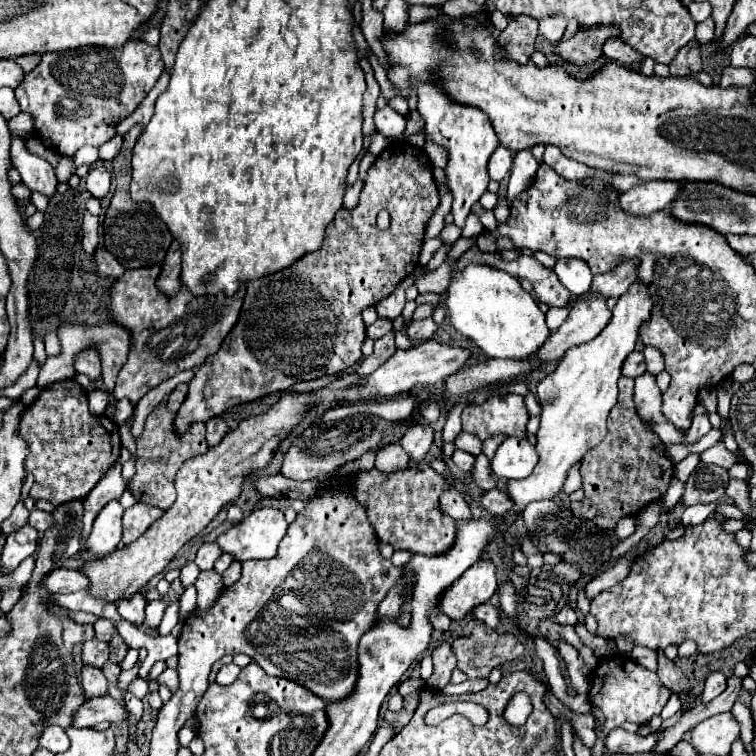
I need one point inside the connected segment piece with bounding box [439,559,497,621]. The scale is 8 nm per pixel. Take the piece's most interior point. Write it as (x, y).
(478, 583)

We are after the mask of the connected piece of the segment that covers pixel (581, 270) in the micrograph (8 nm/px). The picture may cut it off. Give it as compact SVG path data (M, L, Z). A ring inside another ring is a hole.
M557 259L553 271L573 295L583 295L589 289L591 279L593 279L583 259Z

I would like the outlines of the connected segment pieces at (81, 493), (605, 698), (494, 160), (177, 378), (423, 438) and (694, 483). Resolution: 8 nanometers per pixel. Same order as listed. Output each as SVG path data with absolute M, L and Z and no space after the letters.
M75 379L43 389L35 403L23 411L19 433L29 443L25 469L35 477L29 495L35 501L45 499L53 505L83 499L119 459L121 451L119 427L107 415L91 415L87 391Z
M615 655L609 659L601 659L597 669L593 671L593 687L589 691L591 705L605 715L605 723L595 723L595 733L605 741L609 731L619 729L625 721L647 725L653 715L661 713L669 697L671 691L661 685L659 677L653 671L637 665L629 657Z
M497 147L497 151L489 159L489 177L493 181L501 181L513 165L513 153L505 147Z
M189 369L189 371L181 371L181 373L173 375L171 379L159 383L157 387L153 387L153 389L137 403L137 409L135 409L135 423L133 423L133 429L131 429L133 437L139 437L139 435L141 435L145 417L147 417L147 415L165 399L165 395L171 393L171 391L175 389L177 383L189 383L191 379L193 379L193 371Z
M413 425L409 427L409 431L403 435L403 439L399 439L399 445L407 451L411 463L419 463L423 461L423 457L427 455L431 443L433 443L435 431L427 425Z
M699 463L693 473L689 475L687 487L685 487L685 495L681 497L681 505L689 507L689 505L709 505L709 503L717 503L719 497L725 493L727 487L727 469L717 467L717 465L707 465L707 463Z

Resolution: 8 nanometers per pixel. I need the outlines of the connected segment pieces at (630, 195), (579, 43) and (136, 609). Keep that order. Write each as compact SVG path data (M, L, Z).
M645 181L619 195L619 207L629 215L651 215L669 207L677 199L679 187L675 181Z
M579 29L577 35L569 41L561 41L555 47L565 61L573 61L577 65L593 63L601 55L601 47L609 37L619 35L619 29Z
M135 593L135 595L129 597L129 599L117 601L119 615L121 615L123 619L131 621L133 625L143 625L143 621L145 621L145 605L147 605L147 599L145 599L145 595L141 595L141 593Z

